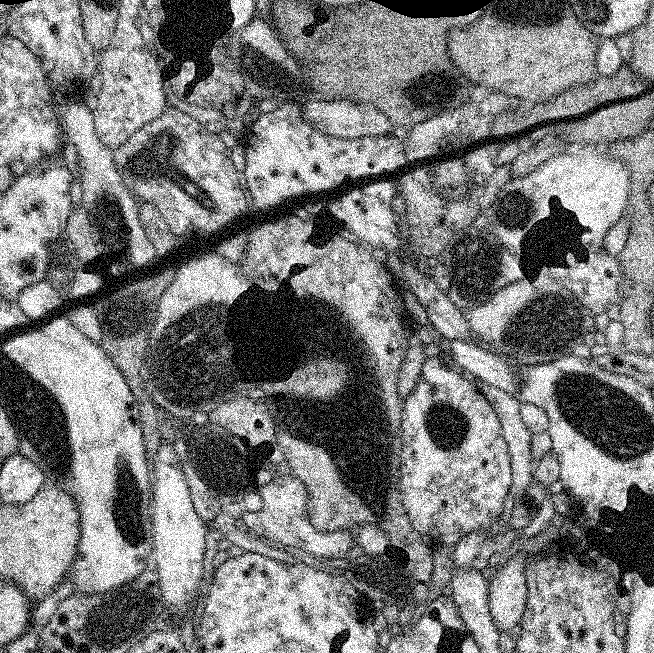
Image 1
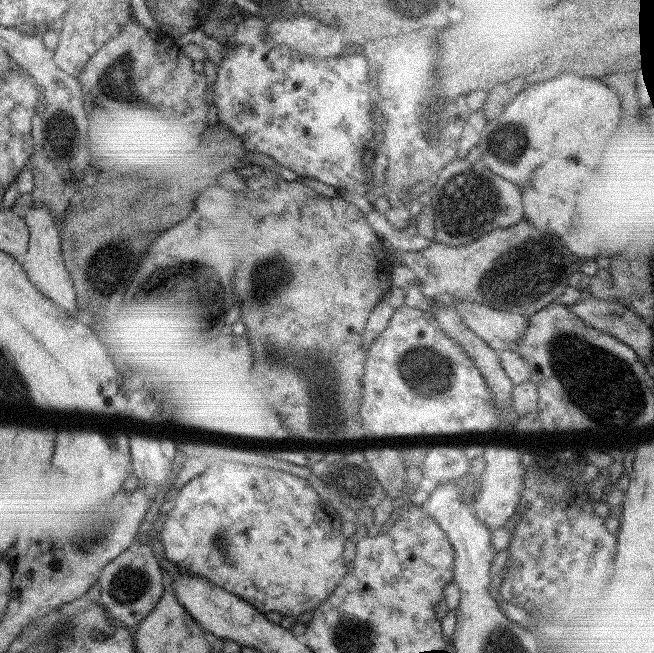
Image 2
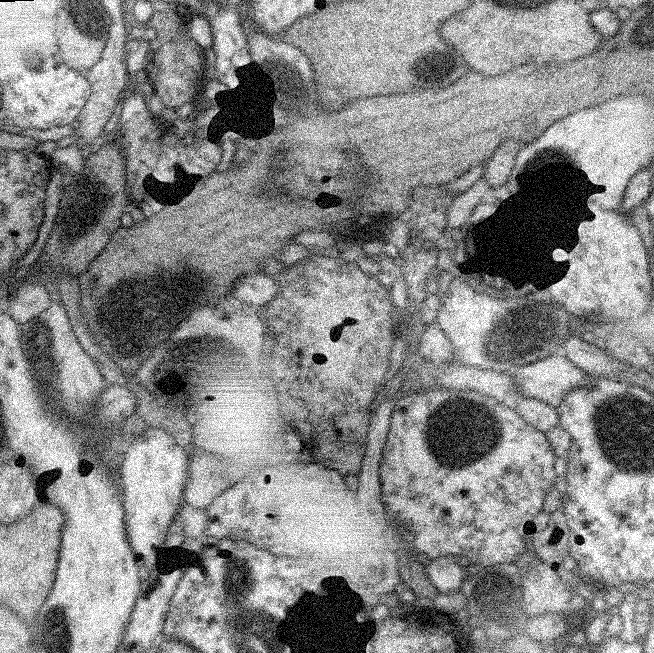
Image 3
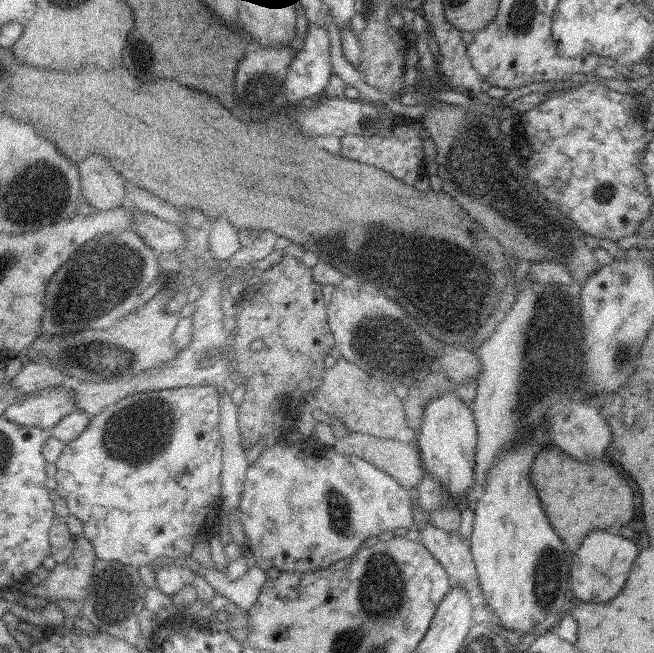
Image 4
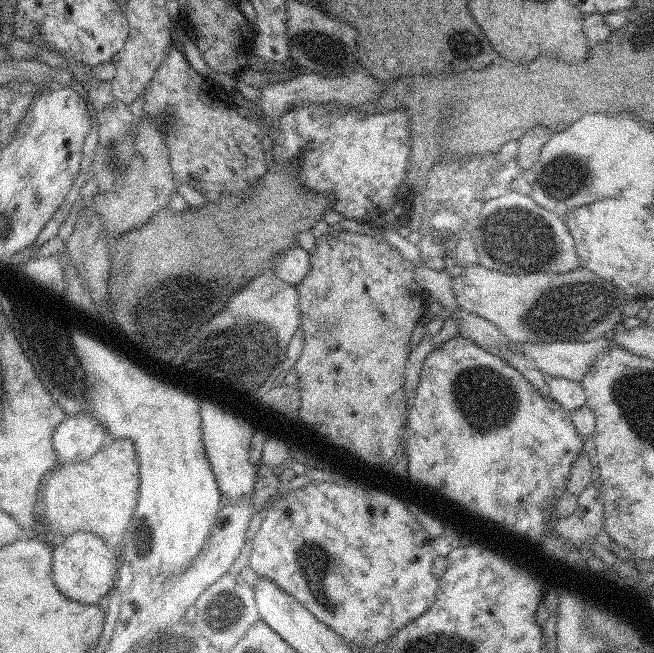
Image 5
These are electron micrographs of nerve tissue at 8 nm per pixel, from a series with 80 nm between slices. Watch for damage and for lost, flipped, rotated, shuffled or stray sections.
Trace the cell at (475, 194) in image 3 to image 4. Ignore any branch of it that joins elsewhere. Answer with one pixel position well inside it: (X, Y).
(165, 237)

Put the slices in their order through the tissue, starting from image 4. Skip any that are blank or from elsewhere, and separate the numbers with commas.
4, 3, 5, 2, 1

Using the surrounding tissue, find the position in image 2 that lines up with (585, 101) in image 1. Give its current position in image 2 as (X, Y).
(549, 18)

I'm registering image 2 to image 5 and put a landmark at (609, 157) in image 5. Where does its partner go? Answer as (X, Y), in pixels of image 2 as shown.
(567, 109)

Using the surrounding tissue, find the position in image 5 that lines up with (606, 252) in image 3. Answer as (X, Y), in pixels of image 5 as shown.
(653, 239)

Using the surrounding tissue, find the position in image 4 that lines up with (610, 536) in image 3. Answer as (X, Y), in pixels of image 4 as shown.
(5, 537)

